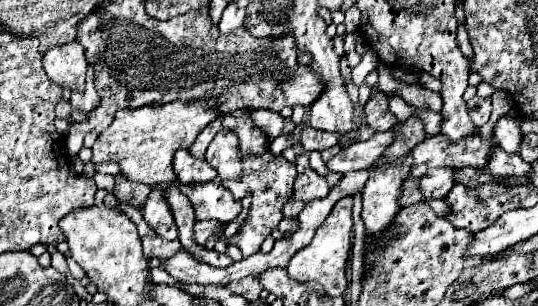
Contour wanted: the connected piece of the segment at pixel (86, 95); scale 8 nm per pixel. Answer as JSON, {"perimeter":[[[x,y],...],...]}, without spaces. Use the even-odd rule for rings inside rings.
{"perimeter":[[[88,65],[88,79],[86,79],[84,93],[72,93],[72,99],[70,99],[72,107],[80,109],[84,113],[92,111],[100,103],[100,97],[98,97],[96,89],[94,89],[94,77],[92,75],[94,75],[94,69],[92,69],[92,65]]]}

